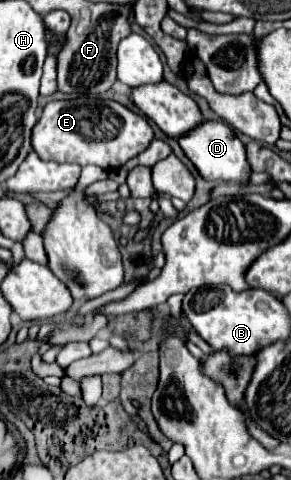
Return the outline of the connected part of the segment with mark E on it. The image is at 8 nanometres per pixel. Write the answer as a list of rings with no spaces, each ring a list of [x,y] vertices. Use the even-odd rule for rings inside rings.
[[[88,96],[48,102],[32,130],[32,146],[42,160],[60,164],[70,162],[78,166],[94,164],[104,170],[124,166],[130,158],[144,152],[152,140],[154,130],[146,118],[134,114],[114,100]]]

